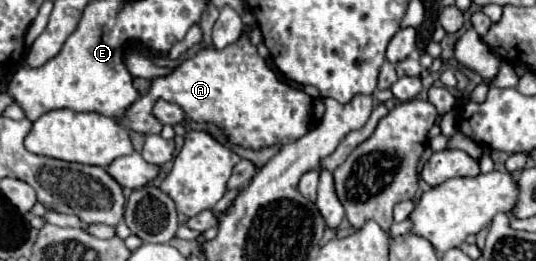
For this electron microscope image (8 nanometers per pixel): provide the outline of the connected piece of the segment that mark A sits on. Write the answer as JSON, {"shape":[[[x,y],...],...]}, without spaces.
{"shape":[[[245,35],[239,39],[239,43],[233,43],[223,51],[201,49],[193,59],[183,61],[169,75],[151,79],[149,91],[137,97],[137,101],[125,109],[117,123],[141,135],[159,134],[163,125],[151,115],[153,105],[159,99],[177,103],[193,121],[217,123],[221,129],[225,129],[233,143],[251,149],[279,145],[303,137],[309,131],[307,115],[313,103],[303,89],[285,85],[265,63],[265,59],[257,55],[257,49]]]}

